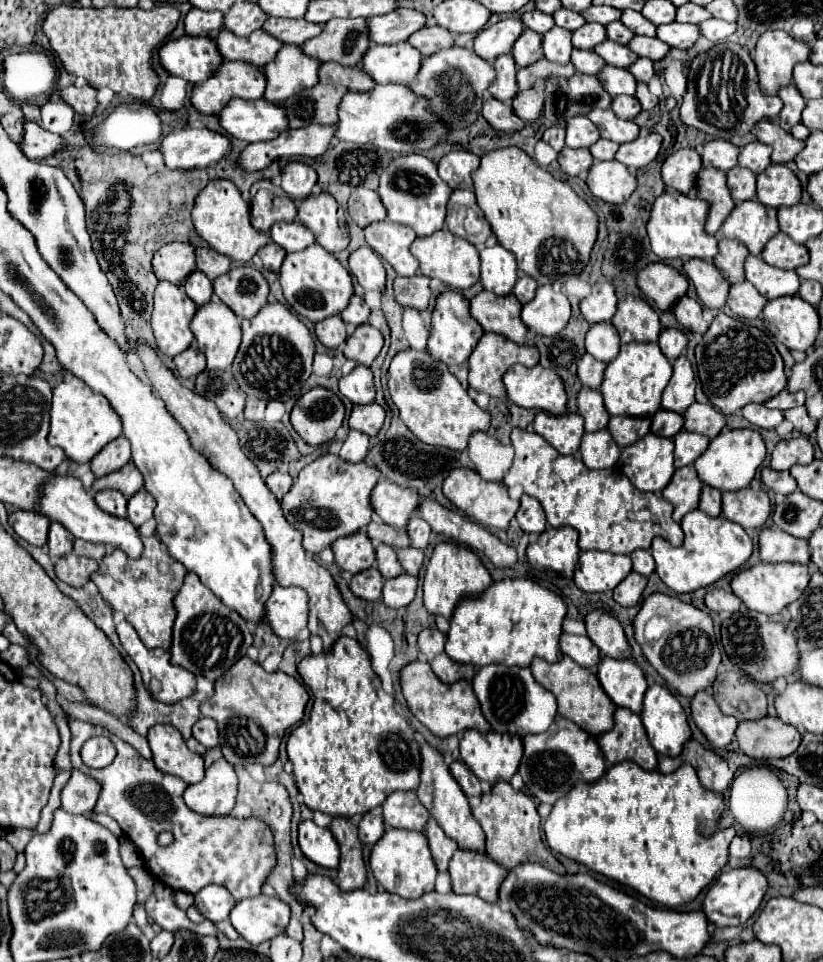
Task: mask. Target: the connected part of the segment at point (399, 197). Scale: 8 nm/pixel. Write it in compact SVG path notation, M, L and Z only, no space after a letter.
M412 153L390 161L390 165L380 175L378 195L388 211L390 221L404 223L412 227L418 237L424 237L444 227L446 205L452 195L452 189L440 179L436 163L432 159Z

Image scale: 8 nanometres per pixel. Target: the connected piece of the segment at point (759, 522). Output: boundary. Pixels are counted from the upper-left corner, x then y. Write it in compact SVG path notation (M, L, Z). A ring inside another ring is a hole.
M752 487L740 489L740 491L730 491L722 495L722 515L744 529L756 529L762 527L770 515L770 497L766 491L754 491Z

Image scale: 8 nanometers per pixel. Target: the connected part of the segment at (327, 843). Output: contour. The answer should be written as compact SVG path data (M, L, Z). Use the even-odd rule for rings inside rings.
M302 821L298 827L298 843L302 853L320 867L336 869L340 851L330 829L318 827L314 821Z

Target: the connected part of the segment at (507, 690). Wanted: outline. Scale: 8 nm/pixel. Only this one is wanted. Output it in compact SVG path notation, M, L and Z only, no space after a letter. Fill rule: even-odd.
M488 665L488 667L478 669L472 685L482 705L482 713L494 731L514 733L520 737L528 733L544 733L556 717L554 695L546 691L544 687L540 687L540 683L536 683L530 669Z

